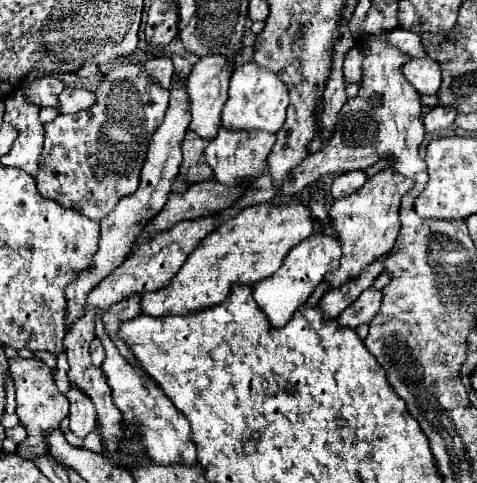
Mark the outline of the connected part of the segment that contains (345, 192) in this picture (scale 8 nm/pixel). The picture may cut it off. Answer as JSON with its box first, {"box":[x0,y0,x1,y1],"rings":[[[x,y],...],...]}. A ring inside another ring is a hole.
{"box":[330,170,366,198],"rings":[[[362,170],[344,172],[332,182],[330,192],[334,198],[344,198],[344,196],[350,196],[352,192],[356,192],[364,182],[366,182],[366,174]]]}

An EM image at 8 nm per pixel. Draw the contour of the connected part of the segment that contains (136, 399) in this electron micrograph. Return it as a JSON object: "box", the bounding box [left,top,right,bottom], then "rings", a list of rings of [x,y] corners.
{"box":[96,316,196,466],"rings":[[[96,316],[96,338],[102,342],[104,352],[106,352],[102,372],[104,372],[104,378],[106,378],[108,386],[112,388],[114,404],[122,412],[124,424],[140,438],[140,442],[144,444],[150,458],[154,462],[162,464],[162,466],[164,464],[174,464],[174,462],[180,462],[180,464],[196,462],[196,448],[194,448],[194,444],[190,440],[190,424],[188,424],[188,420],[180,412],[176,412],[176,408],[168,400],[168,396],[160,390],[160,386],[142,368],[136,368],[134,364],[130,364],[118,352],[114,342],[104,332],[100,316]]]}

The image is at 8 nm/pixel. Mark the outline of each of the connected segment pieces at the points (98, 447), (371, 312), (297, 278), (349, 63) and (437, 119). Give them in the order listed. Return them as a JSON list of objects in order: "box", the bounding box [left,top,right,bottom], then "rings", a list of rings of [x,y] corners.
[{"box":[65,425,102,452],"rings":[[[98,425],[95,426],[94,430],[86,436],[83,440],[80,439],[72,439],[72,433],[70,433],[70,429],[68,428],[65,432],[65,437],[67,441],[74,447],[85,448],[93,452],[102,452],[102,438],[100,436],[100,430]]]},{"box":[338,288,382,328],"rings":[[[368,288],[364,294],[360,294],[360,298],[352,306],[348,306],[338,316],[338,324],[348,328],[368,324],[380,312],[380,306],[382,306],[382,292],[376,288]]]},{"box":[252,234,342,328],"rings":[[[314,234],[312,238],[300,242],[298,246],[294,246],[290,250],[290,254],[284,258],[278,272],[274,272],[270,278],[254,284],[254,292],[252,292],[254,300],[260,306],[260,310],[268,316],[268,320],[274,328],[284,326],[292,318],[296,308],[308,300],[308,296],[314,292],[314,288],[334,268],[334,260],[336,260],[336,268],[340,266],[340,254],[342,254],[340,242],[334,236]]]},{"box":[344,48,360,84],"rings":[[[352,48],[344,60],[344,78],[346,84],[358,84],[360,82],[360,48]]]},{"box":[424,106,456,134],"rings":[[[436,106],[432,108],[426,118],[424,118],[424,126],[428,134],[436,134],[444,128],[448,128],[456,118],[456,110],[454,108],[444,108],[444,106]]]}]

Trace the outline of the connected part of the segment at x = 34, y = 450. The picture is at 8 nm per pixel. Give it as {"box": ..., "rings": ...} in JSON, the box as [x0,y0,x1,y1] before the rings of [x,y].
{"box":[8,358,68,458],"rings":[[[12,358],[8,360],[10,364],[10,374],[12,374],[12,380],[14,380],[14,386],[16,386],[16,414],[20,416],[20,422],[22,426],[26,428],[28,432],[28,438],[26,442],[22,442],[18,446],[18,456],[22,458],[36,458],[36,456],[44,456],[48,452],[48,446],[46,446],[46,434],[60,428],[60,422],[68,416],[68,398],[64,394],[58,392],[56,384],[54,384],[54,378],[52,378],[52,370],[38,358]]]}

